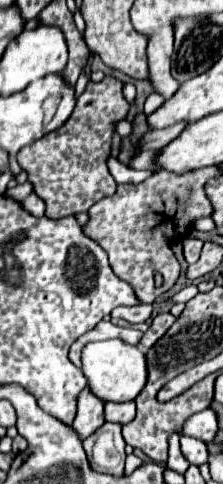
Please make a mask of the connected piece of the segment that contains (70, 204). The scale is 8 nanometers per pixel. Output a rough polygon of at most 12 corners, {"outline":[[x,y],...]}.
{"outline":[[106,76],[68,124],[18,152],[48,218],[116,192],[106,162],[130,108]]}

